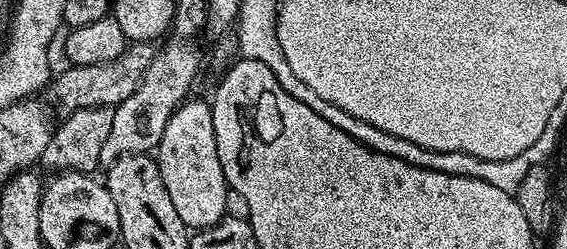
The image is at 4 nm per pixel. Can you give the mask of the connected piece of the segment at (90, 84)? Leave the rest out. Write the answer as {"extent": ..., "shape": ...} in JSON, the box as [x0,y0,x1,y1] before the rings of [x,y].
{"extent":[48,42,156,114],"shape":[[[131,42],[118,57],[108,63],[90,66],[69,66],[68,70],[60,72],[51,80],[48,87],[49,102],[58,106],[61,114],[71,114],[78,108],[111,107],[134,93],[141,83],[150,61],[153,60],[156,49],[153,44]]]}

